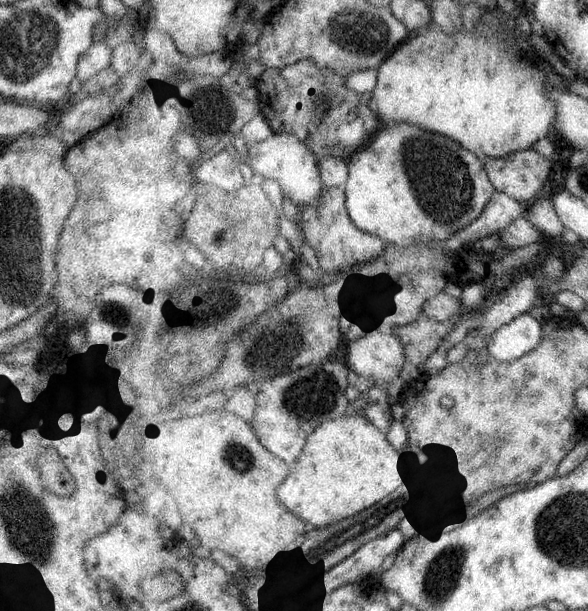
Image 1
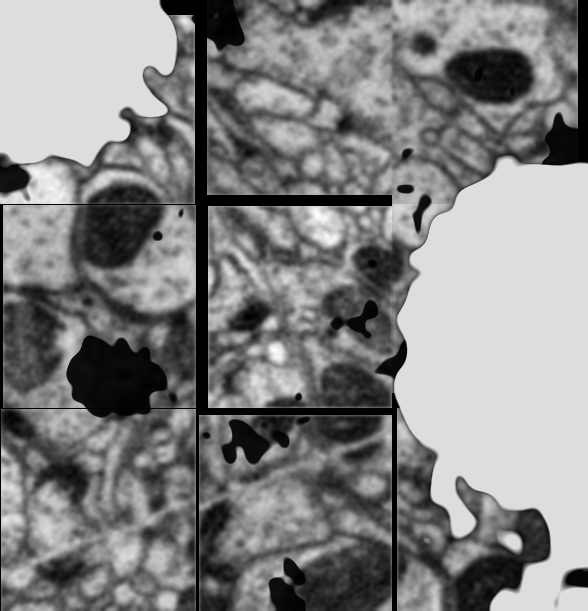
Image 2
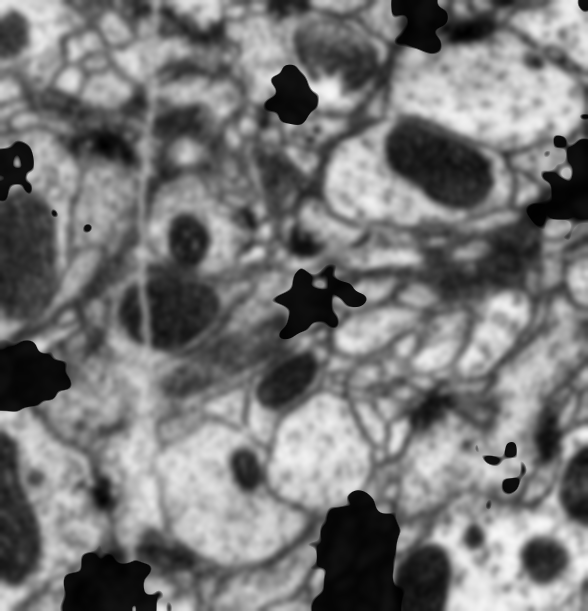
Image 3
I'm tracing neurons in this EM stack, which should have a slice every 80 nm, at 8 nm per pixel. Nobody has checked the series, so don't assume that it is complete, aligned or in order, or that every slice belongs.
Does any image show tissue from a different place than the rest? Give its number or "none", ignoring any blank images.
none

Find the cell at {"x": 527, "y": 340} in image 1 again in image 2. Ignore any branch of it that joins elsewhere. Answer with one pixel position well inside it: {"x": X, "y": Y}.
{"x": 273, "y": 96}

